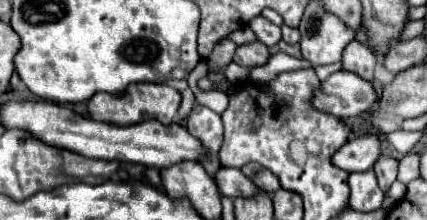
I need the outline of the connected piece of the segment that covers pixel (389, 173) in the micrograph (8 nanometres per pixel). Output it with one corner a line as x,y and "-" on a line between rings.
380,157
374,163
374,173
378,177
378,185
384,195
388,195
390,185
396,181
396,171
398,171
398,161
392,157

